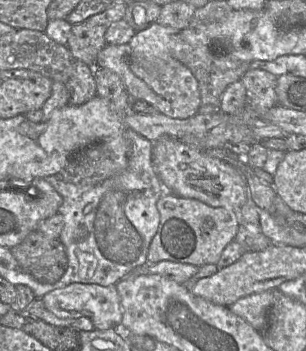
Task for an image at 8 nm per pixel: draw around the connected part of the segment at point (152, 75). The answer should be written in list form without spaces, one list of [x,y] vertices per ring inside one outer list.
[[[128,44],[105,45],[98,53],[95,67],[107,68],[118,74],[132,100],[146,101],[163,115],[170,118],[186,119],[199,112],[201,98],[198,82],[189,68],[173,57],[146,60],[144,56],[136,56]]]

